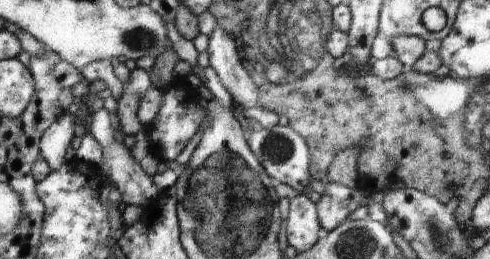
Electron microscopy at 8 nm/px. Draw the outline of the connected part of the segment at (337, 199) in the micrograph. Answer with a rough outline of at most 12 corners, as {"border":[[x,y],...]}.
{"border":[[324,180],[318,202],[325,232],[336,229],[366,204],[361,186]]}

